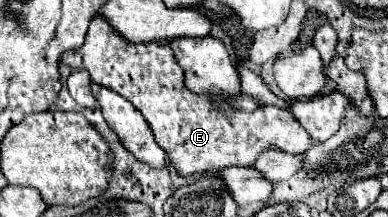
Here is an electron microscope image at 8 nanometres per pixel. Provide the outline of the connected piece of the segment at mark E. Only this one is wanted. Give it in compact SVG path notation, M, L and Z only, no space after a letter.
M93 18L87 30L87 42L79 50L65 52L63 64L85 68L95 84L101 84L127 98L149 122L157 144L167 152L171 166L179 176L217 174L227 166L251 166L261 150L277 148L287 154L303 154L313 140L293 118L291 110L261 106L255 112L233 112L229 116L215 110L207 98L189 94L183 84L183 70L165 44L131 44L123 40L103 20Z

